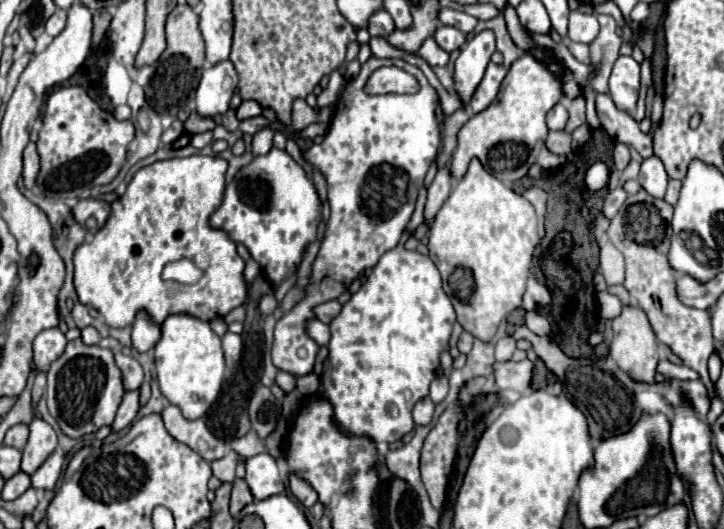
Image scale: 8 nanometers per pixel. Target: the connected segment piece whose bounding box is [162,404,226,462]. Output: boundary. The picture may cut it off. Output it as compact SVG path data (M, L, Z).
M168 404L162 412L162 420L166 424L166 430L186 446L190 446L194 452L198 452L204 460L212 462L226 454L224 440L216 438L204 420L186 420L180 414L180 408Z

